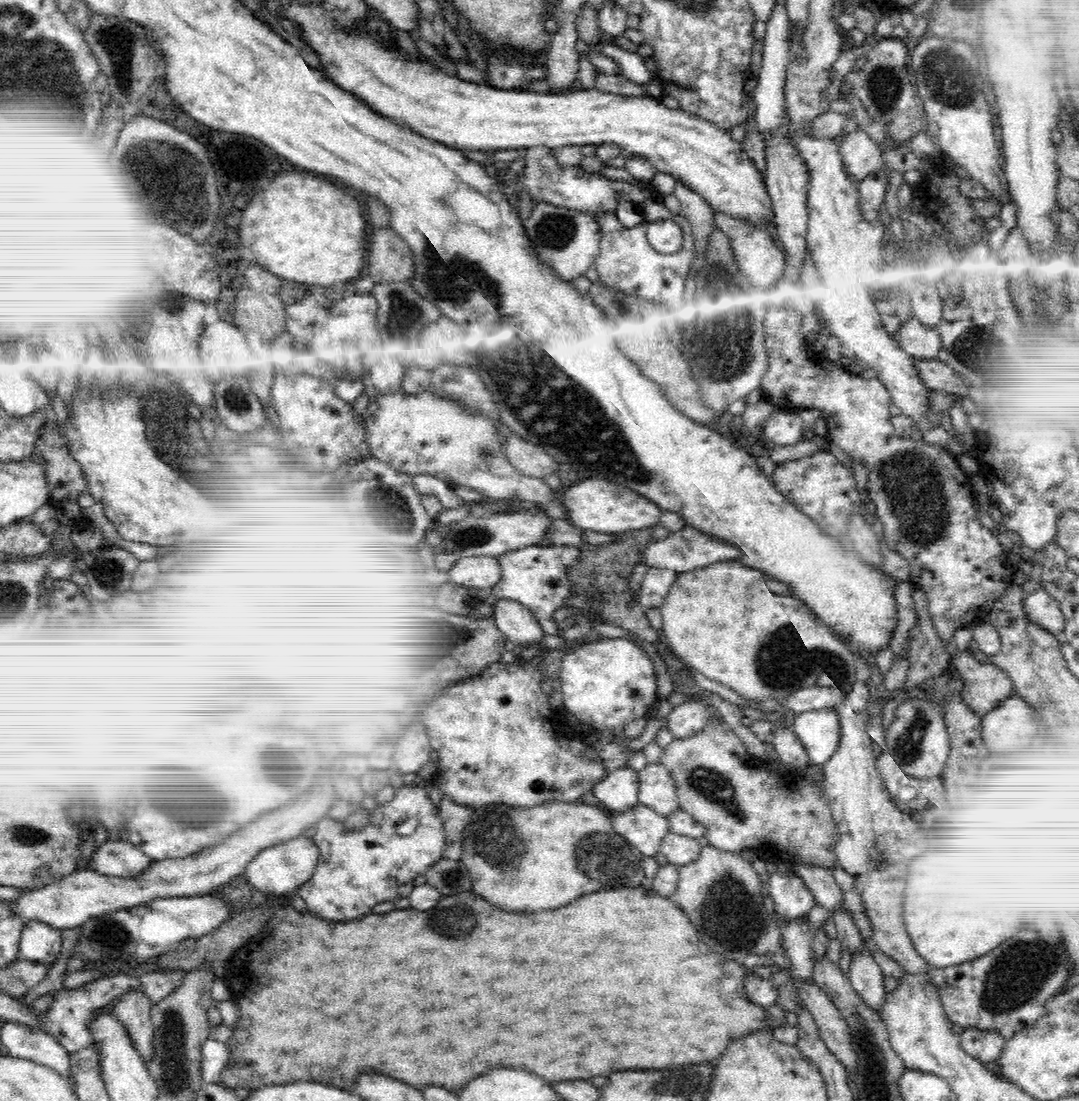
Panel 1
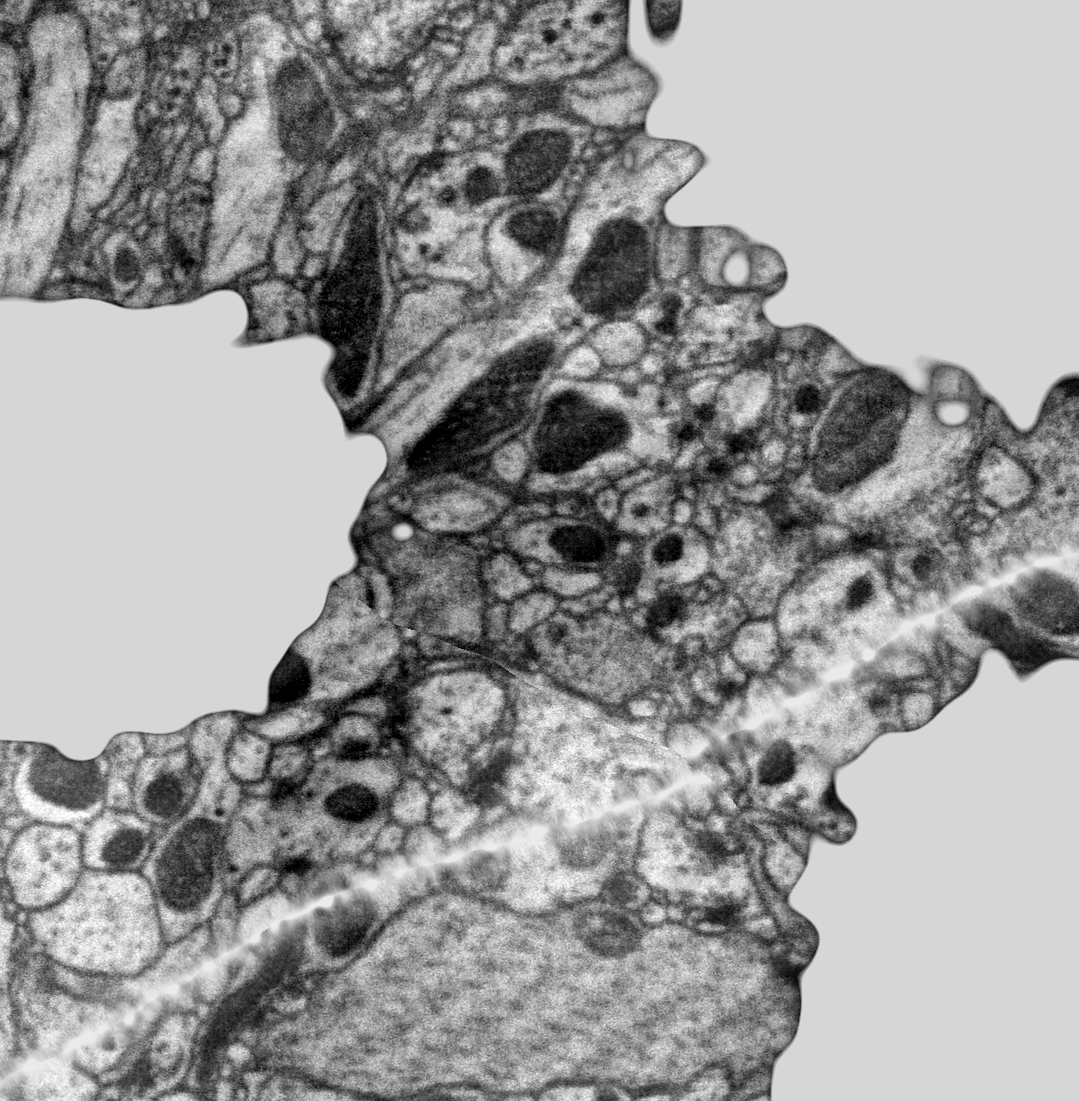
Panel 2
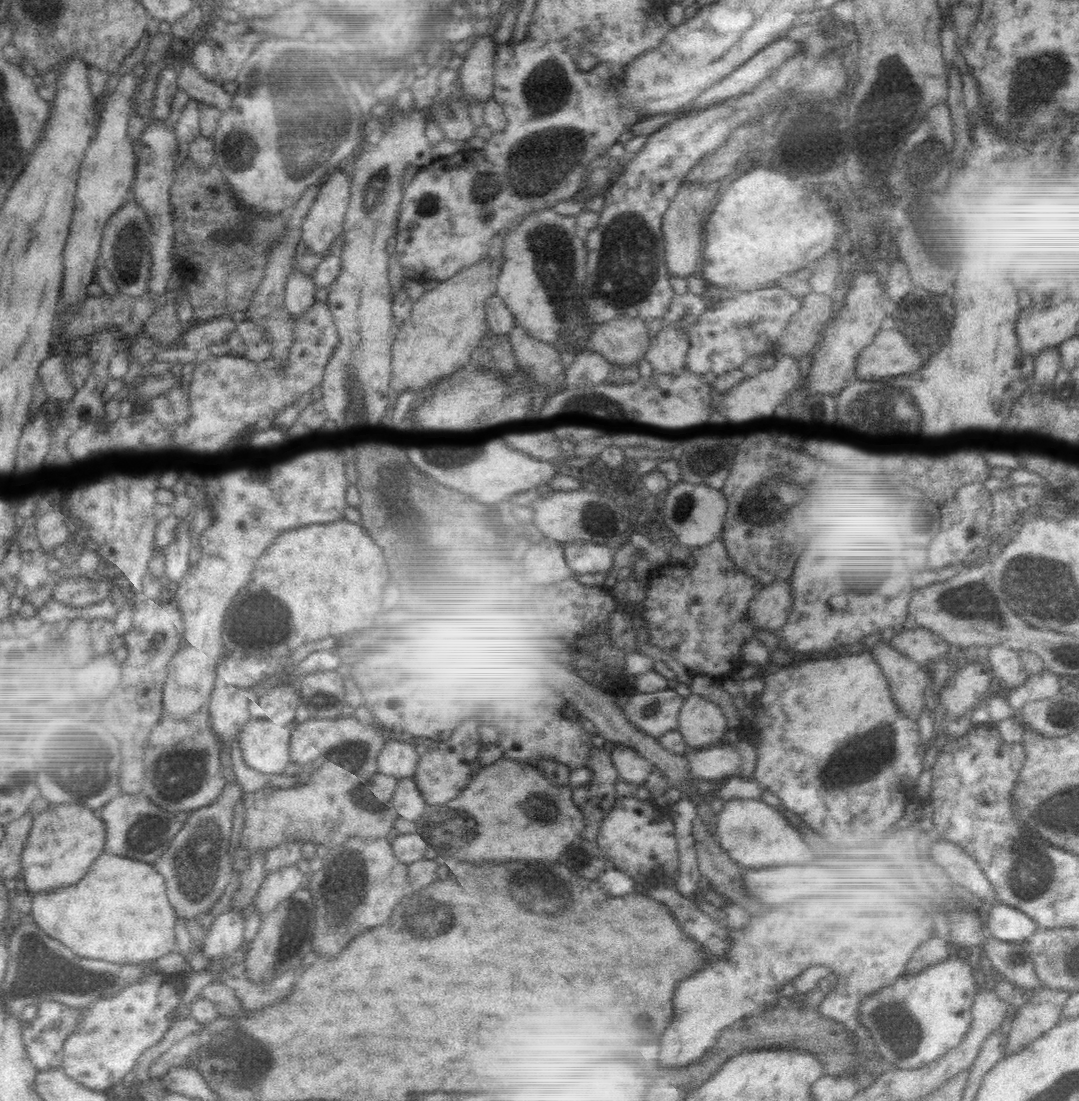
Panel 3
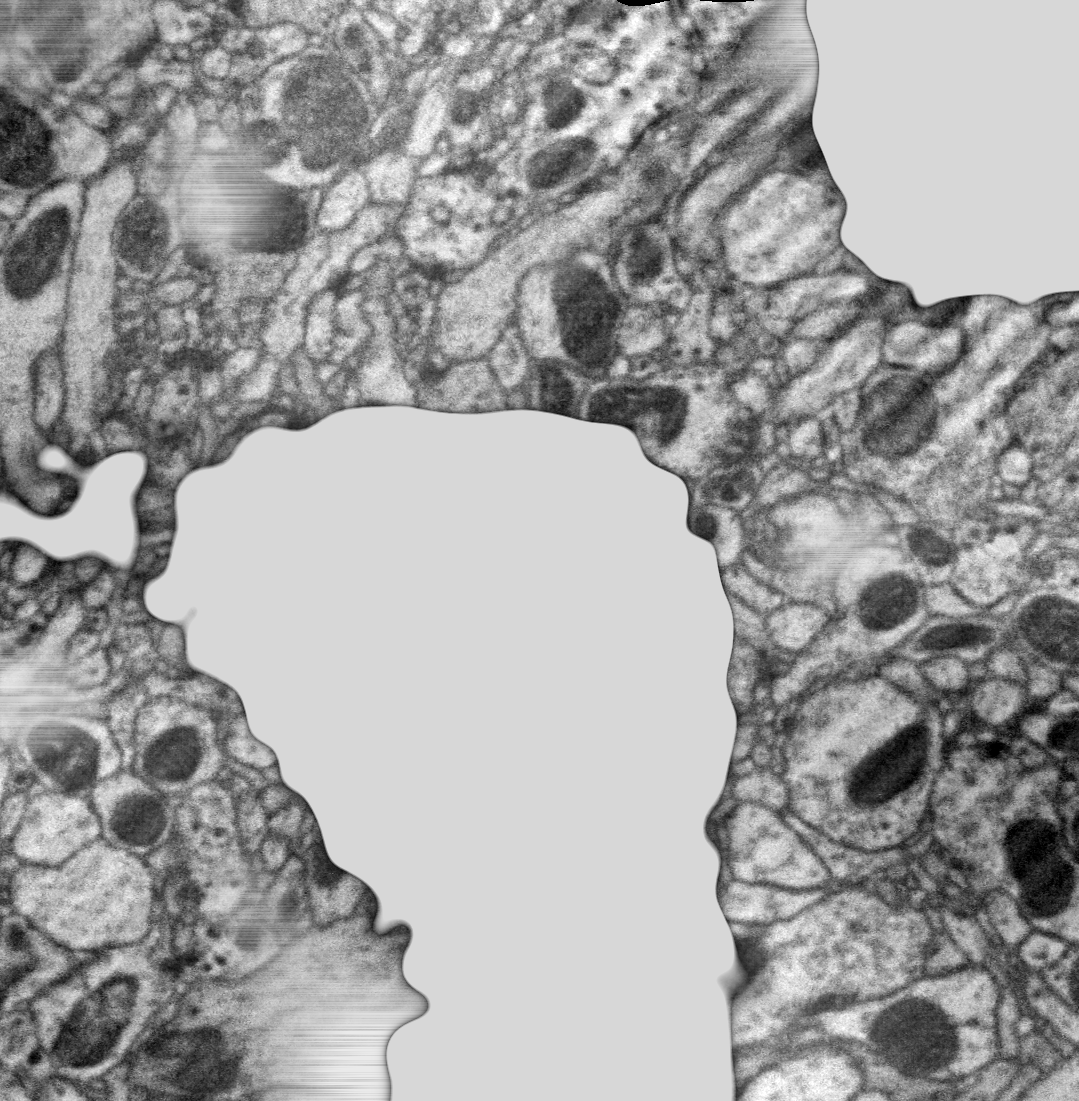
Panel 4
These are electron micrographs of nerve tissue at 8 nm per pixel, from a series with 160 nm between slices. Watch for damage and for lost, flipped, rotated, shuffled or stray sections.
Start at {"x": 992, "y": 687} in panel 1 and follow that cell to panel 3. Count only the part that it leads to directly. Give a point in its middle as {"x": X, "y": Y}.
{"x": 77, "y": 647}

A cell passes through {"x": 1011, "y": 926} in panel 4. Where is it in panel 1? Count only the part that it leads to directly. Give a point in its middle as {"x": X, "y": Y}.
{"x": 120, "y": 859}

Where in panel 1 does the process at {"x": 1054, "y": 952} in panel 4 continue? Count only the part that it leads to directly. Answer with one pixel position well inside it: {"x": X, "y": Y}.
{"x": 39, "y": 943}

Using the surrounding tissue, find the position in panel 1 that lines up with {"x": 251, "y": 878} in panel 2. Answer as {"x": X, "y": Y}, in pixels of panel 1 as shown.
{"x": 809, "y": 854}

